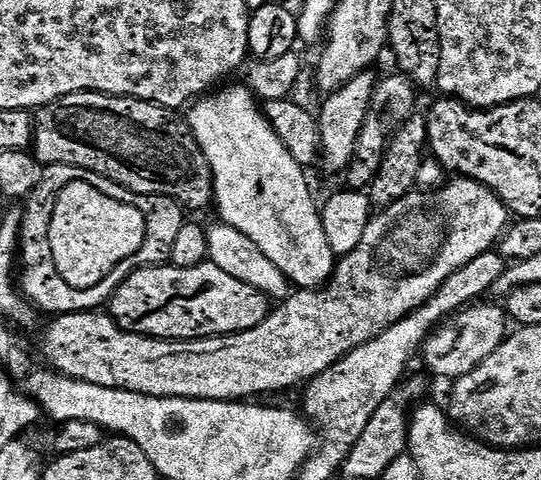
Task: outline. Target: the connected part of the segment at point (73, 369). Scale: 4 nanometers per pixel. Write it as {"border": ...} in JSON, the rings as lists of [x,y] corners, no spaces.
{"border":[[[462,177],[452,180],[452,183],[444,182],[432,191],[412,189],[405,197],[372,214],[365,225],[361,241],[348,255],[336,262],[329,285],[322,289],[299,289],[288,294],[276,306],[279,308],[276,311],[274,308],[267,319],[253,329],[238,331],[235,335],[220,335],[214,339],[172,341],[122,331],[107,313],[63,313],[50,320],[51,324],[43,335],[43,355],[48,359],[46,362],[68,379],[122,391],[136,391],[162,399],[247,401],[255,397],[251,395],[283,391],[294,383],[310,381],[349,354],[353,348],[377,337],[389,329],[389,325],[405,318],[410,311],[416,311],[422,303],[429,301],[429,297],[433,297],[445,277],[453,277],[457,269],[469,265],[473,257],[481,257],[481,253],[492,250],[503,238],[503,232],[509,226],[507,206],[477,181]]]}

